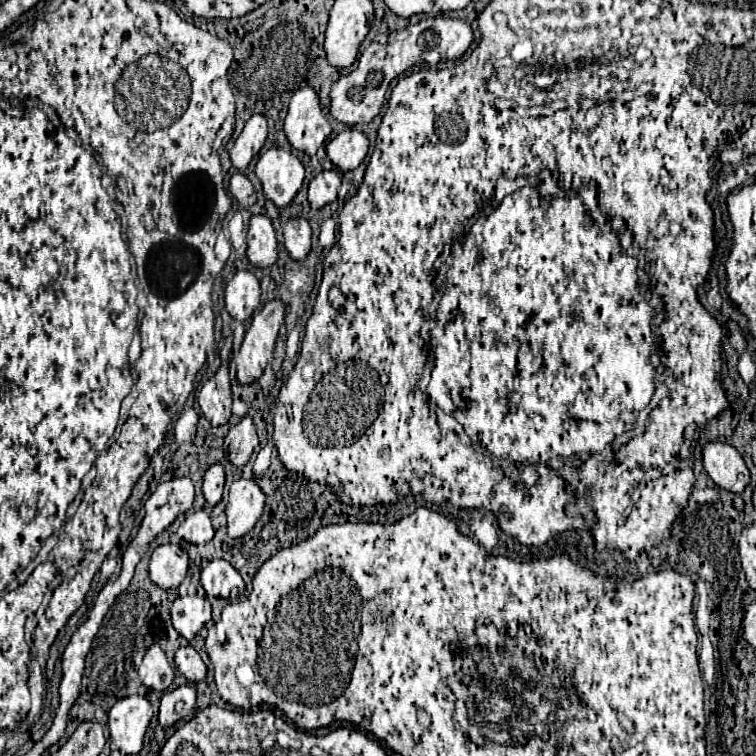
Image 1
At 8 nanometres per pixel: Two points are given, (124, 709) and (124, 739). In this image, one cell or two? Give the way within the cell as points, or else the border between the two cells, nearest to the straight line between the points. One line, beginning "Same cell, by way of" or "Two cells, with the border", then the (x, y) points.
Same cell, by way of (122, 733)

